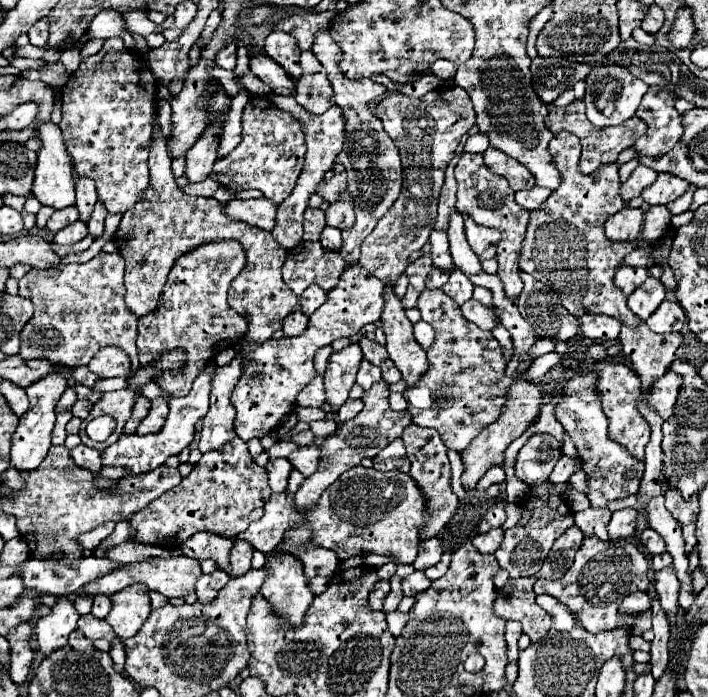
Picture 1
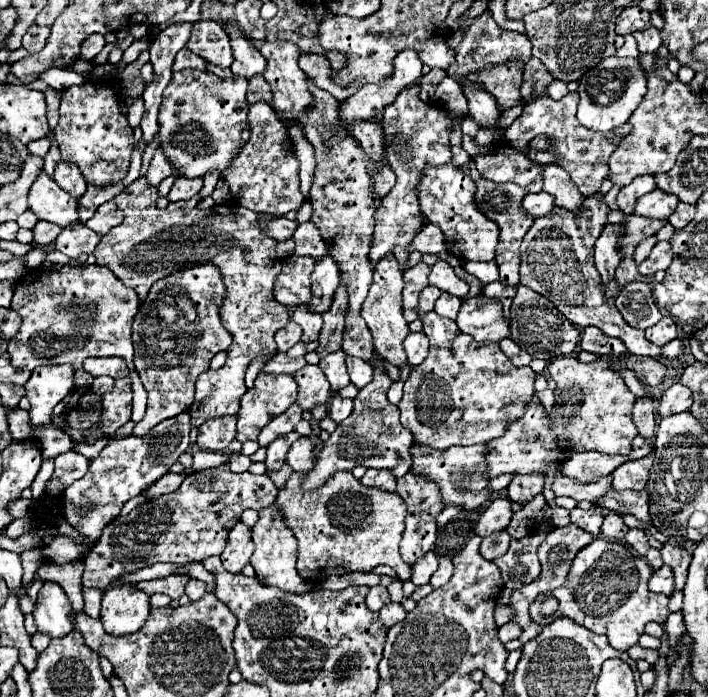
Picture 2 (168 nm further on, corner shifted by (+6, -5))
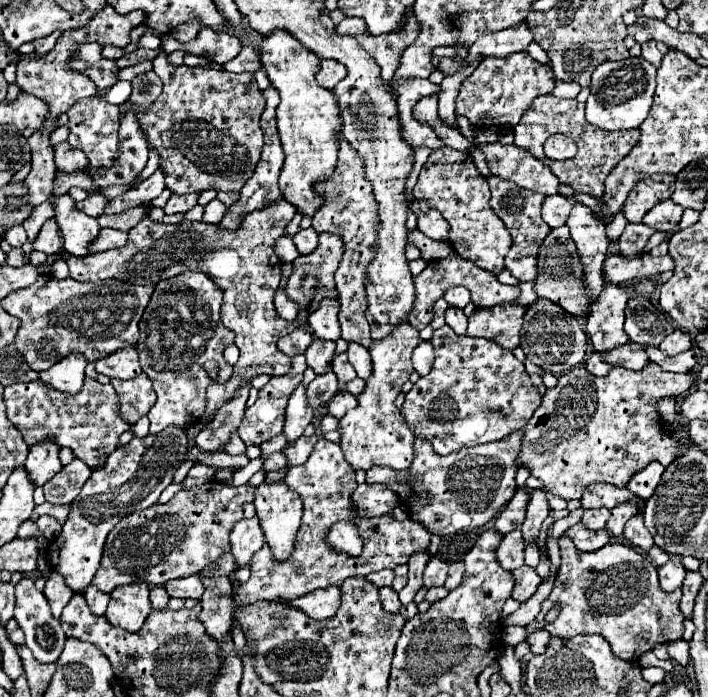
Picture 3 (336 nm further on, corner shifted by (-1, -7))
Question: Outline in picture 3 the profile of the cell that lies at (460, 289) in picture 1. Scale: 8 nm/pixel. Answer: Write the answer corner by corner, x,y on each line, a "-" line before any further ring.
449,307
449,309
445,311
445,323
447,323
457,335
465,335
465,331
467,331
467,317
465,317
463,309

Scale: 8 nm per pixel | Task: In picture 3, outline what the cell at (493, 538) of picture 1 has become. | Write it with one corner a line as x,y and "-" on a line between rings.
515,529
515,531
507,533
501,539
495,555
497,555
499,565
503,565
507,571
521,567
523,565
523,535
521,535
521,531

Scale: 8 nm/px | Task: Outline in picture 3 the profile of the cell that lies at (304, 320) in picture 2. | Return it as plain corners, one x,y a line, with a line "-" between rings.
313,339
313,343
307,347
305,357
307,365
315,373
325,373
325,367
331,363
335,351
335,341
323,341
323,339

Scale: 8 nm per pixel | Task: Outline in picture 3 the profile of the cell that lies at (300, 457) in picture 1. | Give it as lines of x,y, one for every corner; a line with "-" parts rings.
301,435
301,439
297,439
293,445
287,445
283,449
283,453
285,453
289,465
303,465
309,459
313,447
315,447
315,441
317,441
315,437

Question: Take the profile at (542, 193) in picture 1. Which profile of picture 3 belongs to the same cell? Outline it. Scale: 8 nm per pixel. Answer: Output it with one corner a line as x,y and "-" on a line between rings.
563,195
545,197
543,207
541,207
543,221
545,221
551,229
561,227
561,225
567,221
567,217
569,217
571,207
573,207
573,201
571,201
571,199
565,199

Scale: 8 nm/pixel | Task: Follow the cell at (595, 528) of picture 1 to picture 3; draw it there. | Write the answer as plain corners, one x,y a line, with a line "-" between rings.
601,507
601,509
587,509
587,511
583,513
581,523
583,523
587,529
597,531
597,529
605,529
607,517
609,517
609,509
605,509
605,507

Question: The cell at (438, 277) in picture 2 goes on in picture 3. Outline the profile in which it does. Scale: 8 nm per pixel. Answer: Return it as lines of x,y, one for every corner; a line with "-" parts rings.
449,287
443,297
445,297
445,301
447,301
451,307
463,309
463,307
469,303
471,293
469,293
465,287

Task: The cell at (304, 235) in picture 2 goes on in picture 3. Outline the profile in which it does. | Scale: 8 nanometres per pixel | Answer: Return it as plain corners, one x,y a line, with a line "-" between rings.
321,233
319,235
319,247
311,253
311,255
299,255
293,263
295,263
295,271
293,275
289,277
289,283
287,283
287,295
299,303
299,321
301,323
307,323
307,317
309,313
317,307
313,303
321,301
323,297
327,295
333,295
335,293
335,281
333,281
333,273
339,265
339,259
343,255
343,241
337,237
337,235
331,235
331,233

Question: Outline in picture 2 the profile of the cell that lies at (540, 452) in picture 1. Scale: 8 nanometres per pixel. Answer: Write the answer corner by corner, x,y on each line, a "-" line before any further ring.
514,475
512,483
508,485
508,497
514,503
526,505
536,495
542,493
542,487
544,487
544,477
536,477
536,475

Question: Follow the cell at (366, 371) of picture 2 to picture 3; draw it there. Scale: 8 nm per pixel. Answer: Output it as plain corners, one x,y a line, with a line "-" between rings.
349,343
349,349
347,349
347,355
349,355
349,363
355,367
357,371
357,377
361,377
363,381
367,381
371,377
371,357
369,357
369,351
365,347
361,347
359,343

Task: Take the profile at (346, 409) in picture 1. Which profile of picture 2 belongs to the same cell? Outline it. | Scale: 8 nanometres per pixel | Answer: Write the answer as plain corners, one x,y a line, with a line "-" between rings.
338,393
332,395
328,399
328,415
338,423
338,421
344,421
350,413
352,413
352,399
346,399
346,397
340,397

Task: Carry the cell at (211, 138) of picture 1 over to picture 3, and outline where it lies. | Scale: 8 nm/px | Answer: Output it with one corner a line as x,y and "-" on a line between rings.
187,193
187,195
171,195
171,199
167,201
167,205
163,207
163,211
167,215
171,213
187,213
189,209
193,209
197,205
199,193

